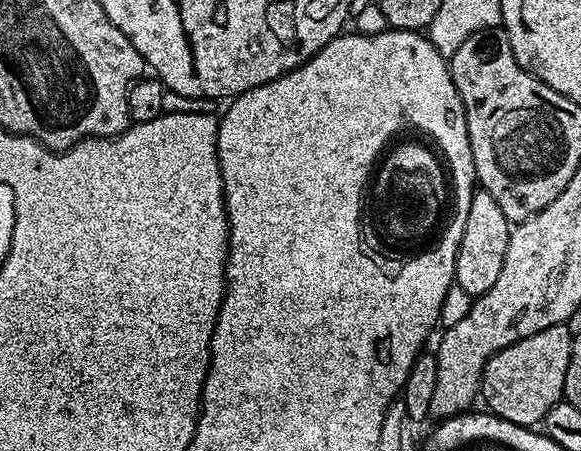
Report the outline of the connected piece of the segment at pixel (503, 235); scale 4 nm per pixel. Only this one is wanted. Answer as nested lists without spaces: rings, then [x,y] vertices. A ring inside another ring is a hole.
[[[473,191],[470,214],[466,214],[466,230],[462,230],[462,242],[458,246],[455,287],[466,290],[466,294],[475,298],[486,294],[486,290],[494,286],[498,273],[502,270],[502,262],[506,262],[509,231],[510,221],[506,214],[502,214],[498,202],[494,202],[488,192]]]

